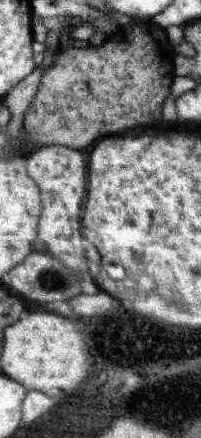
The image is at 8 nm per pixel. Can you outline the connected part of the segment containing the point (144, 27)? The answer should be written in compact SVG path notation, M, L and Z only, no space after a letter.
M144 21L139 23L135 22L134 24L122 27L100 47L90 45L86 48L77 48L70 46L62 52L57 51L52 65L44 71L36 94L28 110L24 113L22 133L24 134L23 144L26 146L26 150L28 150L28 148L37 150L40 147L48 145L62 145L80 150L80 148L86 148L88 144L96 142L100 136L108 136L108 134L114 134L114 132L118 132L118 130L126 130L126 128L134 128L134 126L150 124L150 122L158 120L160 114L162 114L163 102L171 94L172 81L176 75L174 73L174 63L172 62L172 58L175 56L176 53L172 52L172 44L168 42L168 38L166 38L166 34L164 34L164 28L156 23Z

